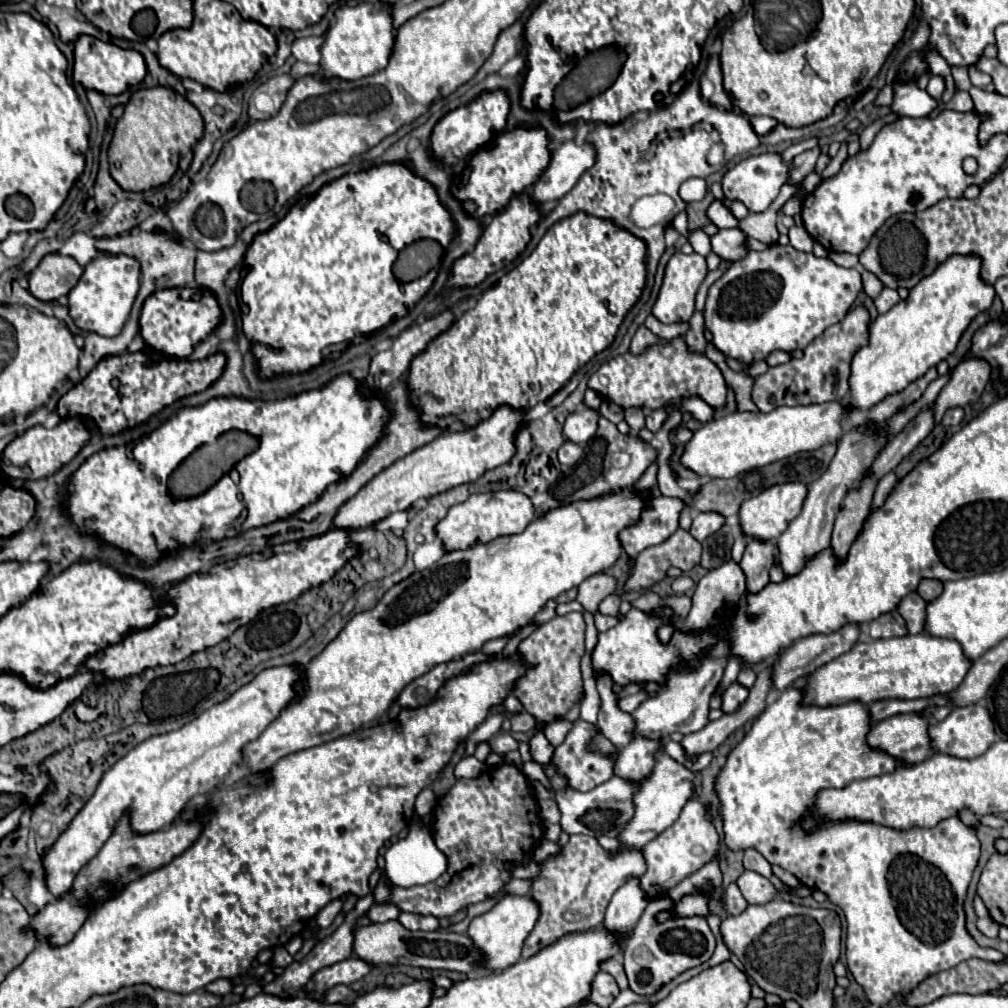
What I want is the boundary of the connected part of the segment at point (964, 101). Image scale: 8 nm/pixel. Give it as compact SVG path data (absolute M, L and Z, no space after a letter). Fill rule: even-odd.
M957 90L951 101L946 104L939 104L939 106L928 116L930 118L935 118L935 116L939 114L939 110L942 110L943 108L957 110L958 112L968 112L969 110L973 109L973 101L967 91Z

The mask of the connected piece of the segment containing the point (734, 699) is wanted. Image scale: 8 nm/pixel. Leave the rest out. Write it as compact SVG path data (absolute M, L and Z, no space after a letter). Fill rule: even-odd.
M737 682L731 684L731 686L723 692L723 706L721 706L721 710L723 710L725 714L731 714L731 712L739 710L739 706L745 704L747 696L749 696L749 690L747 690L747 688L743 688L743 686L737 684Z

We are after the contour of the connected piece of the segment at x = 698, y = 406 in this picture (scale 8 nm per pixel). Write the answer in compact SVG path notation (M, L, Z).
M697 396L687 398L687 400L683 402L683 408L681 408L681 410L683 410L683 412L689 410L689 412L693 414L693 418L699 420L699 422L703 422L703 424L713 418L713 408L711 408L709 404L705 404L703 400L699 400Z

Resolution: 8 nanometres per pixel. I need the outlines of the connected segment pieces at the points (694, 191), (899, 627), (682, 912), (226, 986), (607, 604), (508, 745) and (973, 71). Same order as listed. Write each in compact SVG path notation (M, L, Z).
M690 178L683 182L679 196L685 202L700 201L708 191L706 182L701 178Z
M889 612L879 616L869 624L871 638L893 638L893 636L907 636L907 624L899 612Z
M685 896L681 902L675 902L677 916L707 916L707 898L705 896Z
M222 978L206 986L206 991L214 995L224 996L233 988L232 979Z
M609 594L601 604L599 612L605 616L617 616L619 614L619 594Z
M497 734L495 738L489 740L489 744L491 744L493 752L497 752L497 754L503 754L503 752L507 754L507 752L519 748L519 742L511 734Z
M975 66L968 68L968 75L973 86L986 89L992 83L992 78L988 74L978 70Z

